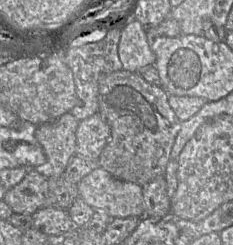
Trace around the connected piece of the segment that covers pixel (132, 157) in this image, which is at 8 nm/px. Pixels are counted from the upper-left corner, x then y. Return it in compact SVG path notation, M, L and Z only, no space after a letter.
M120 70L101 74L98 80L98 112L111 129L111 138L99 158L99 166L115 178L140 186L163 175L181 121L168 103L168 94L161 86L147 82L138 72Z

